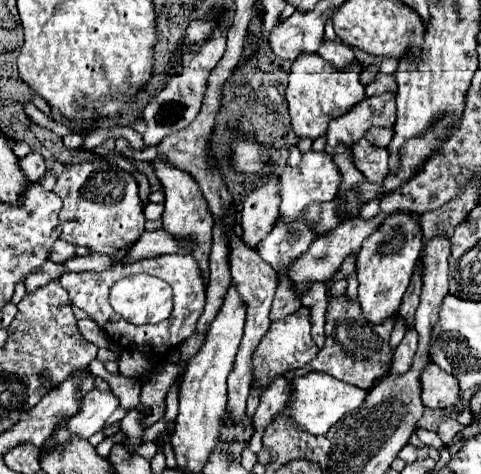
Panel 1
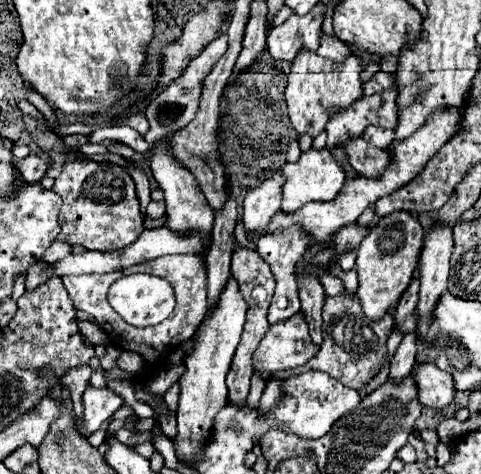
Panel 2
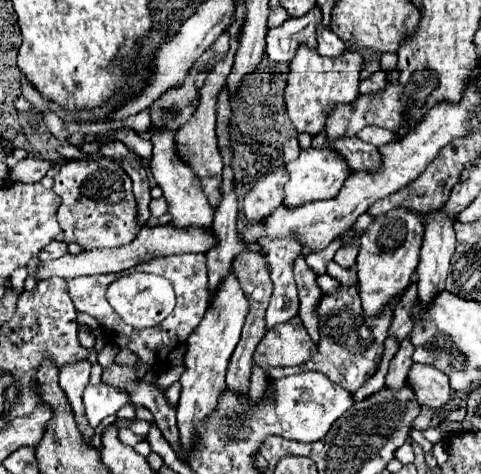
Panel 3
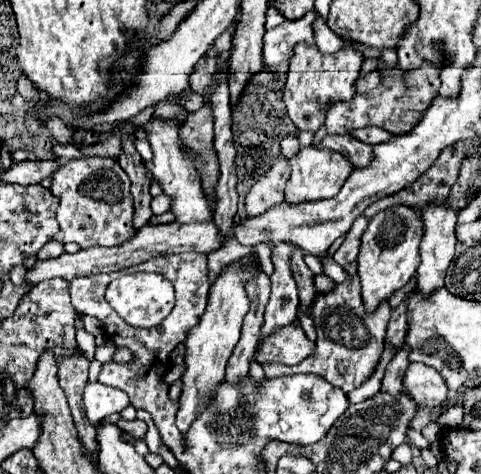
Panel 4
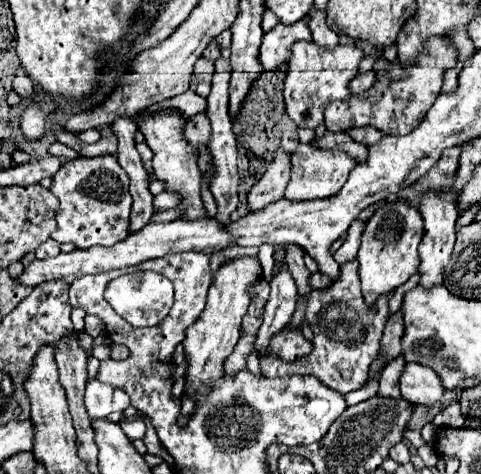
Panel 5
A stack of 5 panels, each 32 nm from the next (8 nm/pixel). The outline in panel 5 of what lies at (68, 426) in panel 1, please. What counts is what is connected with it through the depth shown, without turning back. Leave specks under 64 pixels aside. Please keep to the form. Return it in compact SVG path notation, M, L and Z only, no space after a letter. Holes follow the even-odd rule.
M98 380L88 382L86 386L86 410L90 420L98 420L98 418L106 418L112 412L122 412L130 406L128 394L120 388L112 388L110 384L102 384Z

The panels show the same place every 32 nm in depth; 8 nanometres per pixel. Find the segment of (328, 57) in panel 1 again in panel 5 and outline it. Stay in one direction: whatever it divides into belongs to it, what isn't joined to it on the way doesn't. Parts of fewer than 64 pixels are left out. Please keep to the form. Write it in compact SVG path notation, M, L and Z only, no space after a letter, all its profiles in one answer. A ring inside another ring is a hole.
M312 8L312 10L310 10L310 16L312 16L310 28L312 28L312 38L314 38L314 42L316 42L320 48L324 48L324 50L334 50L334 48L340 44L340 40L338 40L338 36L326 26L326 14L324 14L324 12L318 12L316 8Z

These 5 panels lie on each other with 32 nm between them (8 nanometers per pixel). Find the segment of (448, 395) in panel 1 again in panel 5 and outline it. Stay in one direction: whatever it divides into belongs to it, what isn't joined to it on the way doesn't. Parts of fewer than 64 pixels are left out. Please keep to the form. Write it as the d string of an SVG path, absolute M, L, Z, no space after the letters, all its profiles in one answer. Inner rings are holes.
M406 364L404 376L400 376L400 392L412 404L432 406L444 398L446 388L432 368L422 364Z

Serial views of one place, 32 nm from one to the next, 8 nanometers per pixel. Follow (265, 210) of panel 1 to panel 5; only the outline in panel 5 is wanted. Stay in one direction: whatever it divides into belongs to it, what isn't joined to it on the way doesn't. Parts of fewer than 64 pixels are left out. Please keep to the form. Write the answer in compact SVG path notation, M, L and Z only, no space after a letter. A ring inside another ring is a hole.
M278 148L276 160L268 166L266 174L252 186L248 194L248 210L260 212L268 204L282 200L288 180L290 180L290 156L282 148Z

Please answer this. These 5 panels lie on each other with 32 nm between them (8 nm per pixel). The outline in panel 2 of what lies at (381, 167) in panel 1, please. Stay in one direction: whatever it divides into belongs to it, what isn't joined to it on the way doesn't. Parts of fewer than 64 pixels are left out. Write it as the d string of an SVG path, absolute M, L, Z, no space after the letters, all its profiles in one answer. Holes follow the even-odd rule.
M356 138L344 144L344 150L348 152L350 164L356 172L368 178L380 178L388 166L388 152L370 146L366 140Z

